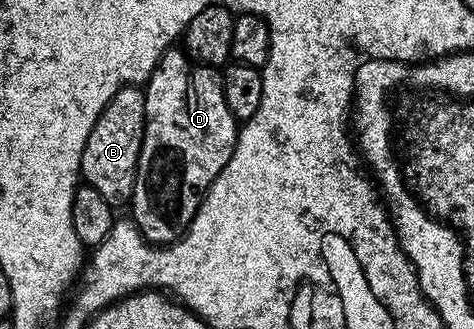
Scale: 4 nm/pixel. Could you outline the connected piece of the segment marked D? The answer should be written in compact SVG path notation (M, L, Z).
M182 49L163 52L143 96L145 129L129 215L151 244L170 245L183 238L211 183L225 169L235 148L237 121L225 105L220 72L196 63Z

